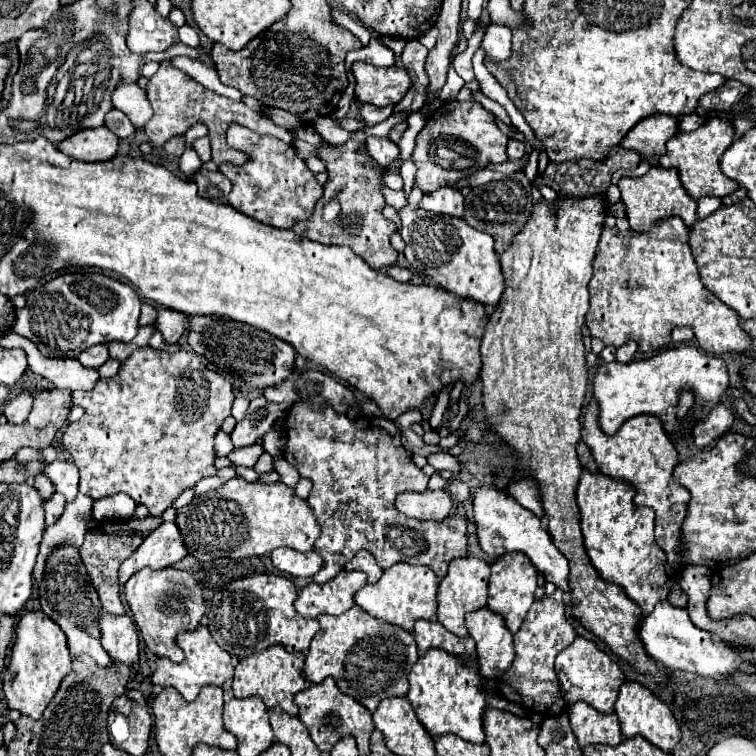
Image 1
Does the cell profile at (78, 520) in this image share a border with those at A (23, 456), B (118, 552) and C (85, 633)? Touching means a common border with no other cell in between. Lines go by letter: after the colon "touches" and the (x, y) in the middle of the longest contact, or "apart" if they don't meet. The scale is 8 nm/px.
A: apart
B: touches (83, 540)
C: touches (52, 554)

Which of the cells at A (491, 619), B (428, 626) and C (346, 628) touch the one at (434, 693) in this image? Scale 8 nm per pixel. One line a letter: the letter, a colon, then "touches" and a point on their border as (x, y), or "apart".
A: touches (481, 674)
B: touches (448, 652)
C: touches (409, 674)

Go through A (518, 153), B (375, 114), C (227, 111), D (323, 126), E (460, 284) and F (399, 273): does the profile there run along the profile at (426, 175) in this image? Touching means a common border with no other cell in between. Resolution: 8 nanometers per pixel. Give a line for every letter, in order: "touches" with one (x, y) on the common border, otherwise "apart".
A: touches (506, 149)
B: apart
C: apart
D: apart
E: touches (419, 188)
F: apart

